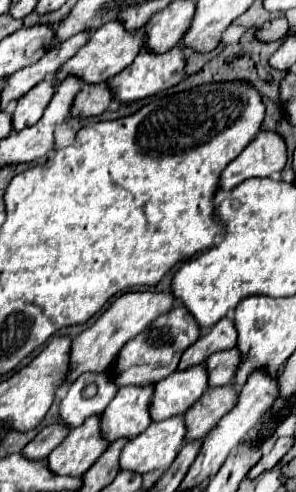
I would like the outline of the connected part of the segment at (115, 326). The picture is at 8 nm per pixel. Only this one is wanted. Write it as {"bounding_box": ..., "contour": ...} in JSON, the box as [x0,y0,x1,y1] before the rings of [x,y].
{"bounding_box":[68,292,176,380],"contour":[[[126,292],[120,298],[116,298],[110,308],[94,322],[94,326],[86,328],[82,334],[78,334],[72,342],[72,354],[70,354],[70,370],[68,380],[78,378],[84,372],[104,372],[112,366],[116,360],[116,354],[122,350],[126,342],[130,342],[136,334],[148,326],[148,322],[154,322],[160,314],[168,314],[172,310],[176,298],[172,298],[172,292]]]}

